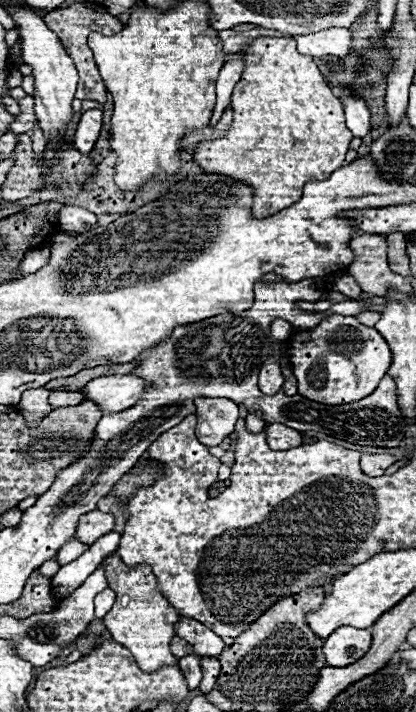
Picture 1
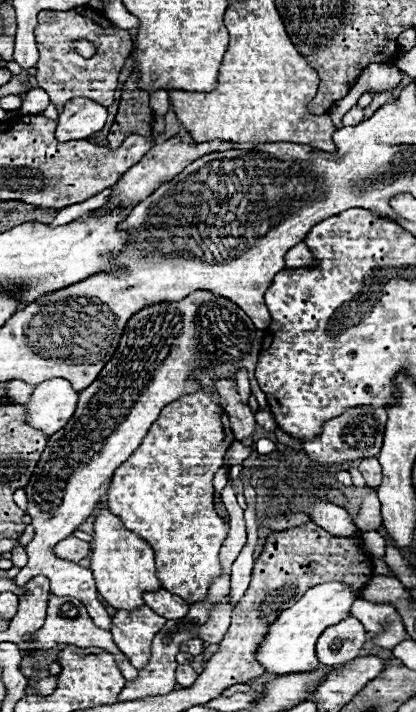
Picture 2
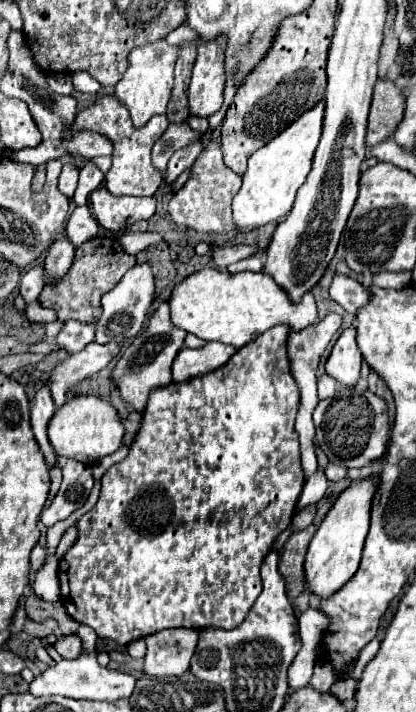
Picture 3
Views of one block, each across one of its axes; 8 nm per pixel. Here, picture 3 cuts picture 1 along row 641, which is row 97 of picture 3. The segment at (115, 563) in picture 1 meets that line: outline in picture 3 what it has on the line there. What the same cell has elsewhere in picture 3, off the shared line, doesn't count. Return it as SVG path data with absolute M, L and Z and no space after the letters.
M166 40L138 46L134 48L134 52L130 52L128 70L124 72L122 80L116 84L114 96L118 102L122 102L128 108L134 128L142 128L156 114L166 114L166 106L170 102L172 88L174 88L176 56L178 56L178 48L168 46Z

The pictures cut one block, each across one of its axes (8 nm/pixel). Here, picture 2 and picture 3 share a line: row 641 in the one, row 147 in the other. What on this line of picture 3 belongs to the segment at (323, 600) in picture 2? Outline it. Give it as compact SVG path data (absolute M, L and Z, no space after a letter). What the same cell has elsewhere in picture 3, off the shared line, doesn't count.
M320 100L308 112L304 112L304 116L300 116L282 134L278 134L274 140L270 140L266 146L262 146L248 158L248 170L242 176L242 188L234 196L232 204L234 222L240 228L240 232L250 232L268 222L278 222L290 212L296 190L304 184L306 176L310 174L312 158L322 134L322 116L324 100Z

